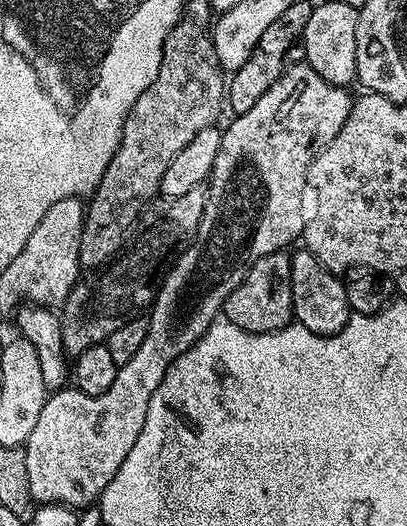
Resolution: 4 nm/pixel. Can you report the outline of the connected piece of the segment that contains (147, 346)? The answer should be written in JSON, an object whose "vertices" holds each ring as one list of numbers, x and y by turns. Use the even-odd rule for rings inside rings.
{"vertices":[[299,61,283,73,280,81,276,81,276,85,272,85,272,89,268,89,268,93,264,93,264,97,260,97,260,101,256,101,256,105,252,105,252,109,248,109,243,115,234,115,231,118,231,123,224,127,222,140,220,141,220,153,216,153,216,161,212,165,208,186,205,188,206,204,204,205,202,220,198,226,197,240,189,247,185,255,178,256,174,266,170,268,165,279,162,280,162,286,158,288,158,293,154,296,153,304,148,311,150,321,148,333,144,337,142,344,140,344,136,357,132,357,132,361,119,366,116,381,112,381,112,389,108,389,108,393,89,395,77,389,58,389,47,398,44,409,40,409,40,418,37,419,36,425,32,428,32,433,28,433,24,444,26,452,24,460,28,469,28,489,30,490,31,500,35,504,63,503,75,509,85,509,101,496,102,490,108,485,108,481,112,481,112,477,118,475,120,465,124,465,124,457,128,457,128,453,132,453,132,445,136,445,136,437,140,437,140,429,144,429,144,417,148,413,148,401,152,397,152,393,156,393,160,381,164,381,170,366,190,347,193,347,202,338,202,334,214,323,215,319,219,318,220,312,226,306,226,299,237,289,244,272,256,260,263,259,265,255,271,255,289,248,289,243,301,236,308,214,306,174,314,158,329,145,332,137,336,137,336,133,340,133,340,128,344,125,344,121,348,121,348,113,352,102,350,93,347,88,337,87,328,81,324,81,324,77,320,77,315,71,310,70,305,62]]}

